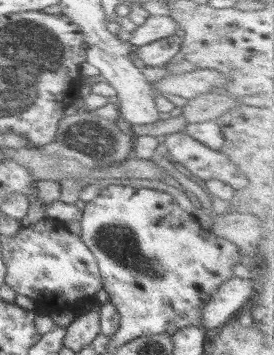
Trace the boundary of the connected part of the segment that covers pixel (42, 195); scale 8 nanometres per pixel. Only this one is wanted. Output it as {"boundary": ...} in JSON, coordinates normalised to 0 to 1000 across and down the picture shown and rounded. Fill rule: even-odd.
{"boundary":[[[139,501],[120,515],[120,535],[106,544],[106,586],[99,603],[69,620],[77,639],[102,639],[164,611],[164,577],[215,563],[212,513]]]}

